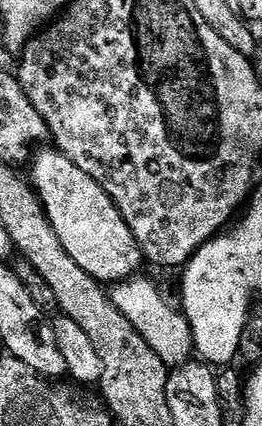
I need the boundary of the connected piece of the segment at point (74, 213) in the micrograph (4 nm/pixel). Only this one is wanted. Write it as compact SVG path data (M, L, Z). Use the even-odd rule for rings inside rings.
M50 148L35 154L28 179L38 193L52 230L56 230L56 238L60 238L60 246L64 246L68 258L73 258L80 270L92 274L94 280L117 282L131 279L141 269L138 267L143 267L144 261L136 238L128 222L124 222L116 202L103 190L100 182L96 182L96 178L84 174L76 162Z

